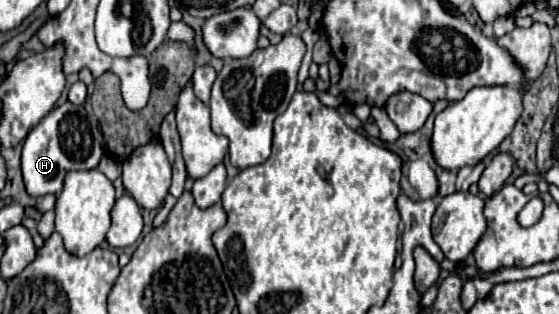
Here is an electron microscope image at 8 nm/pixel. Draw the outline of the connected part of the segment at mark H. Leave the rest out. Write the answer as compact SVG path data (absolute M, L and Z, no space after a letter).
M71 102L55 106L33 130L29 130L23 142L21 170L25 188L33 198L41 198L45 194L59 194L63 188L63 178L69 170L93 170L97 168L101 156L101 130L95 116L87 116L85 106L77 106Z

